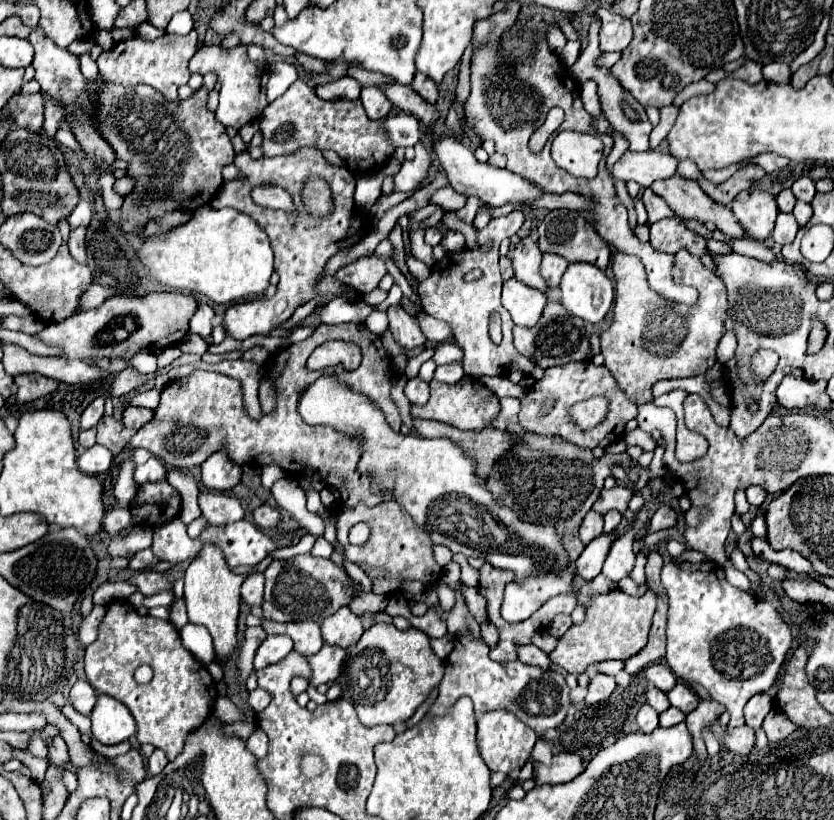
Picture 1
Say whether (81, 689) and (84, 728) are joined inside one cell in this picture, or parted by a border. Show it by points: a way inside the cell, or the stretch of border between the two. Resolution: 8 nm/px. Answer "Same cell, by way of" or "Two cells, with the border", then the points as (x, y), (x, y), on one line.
Two cells, with the border (71, 704), (73, 708), (77, 710), (77, 712), (80, 712), (85, 716), (89, 715)

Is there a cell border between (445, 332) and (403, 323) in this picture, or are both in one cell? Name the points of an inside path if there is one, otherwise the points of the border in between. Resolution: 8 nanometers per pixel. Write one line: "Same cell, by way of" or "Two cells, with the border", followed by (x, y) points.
Two cells, with the border (416, 315), (420, 329), (423, 331), (423, 334), (427, 337), (428, 341)

